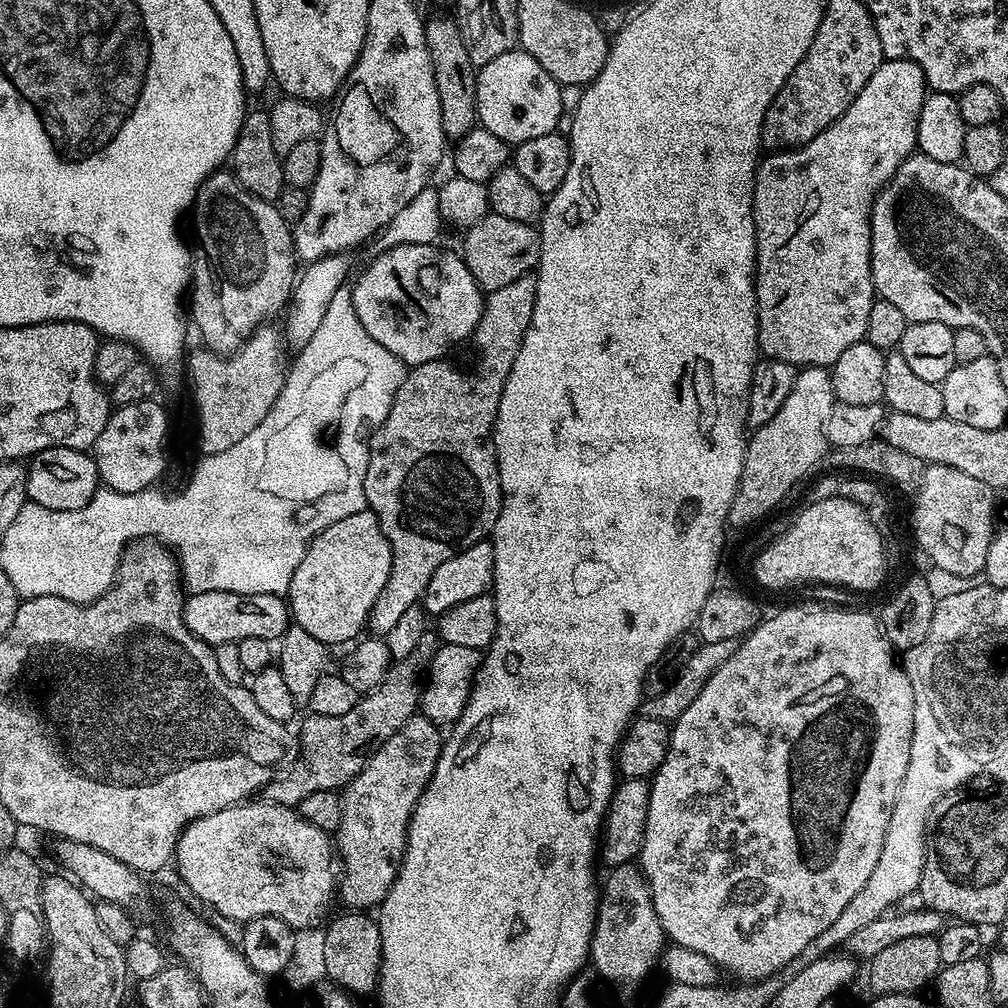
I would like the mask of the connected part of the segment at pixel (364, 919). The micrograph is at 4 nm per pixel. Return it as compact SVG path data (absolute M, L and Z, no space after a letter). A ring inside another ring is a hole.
M344 910L337 920L327 921L328 929L324 932L322 947L325 950L325 970L327 979L337 989L343 989L349 994L356 992L371 993L378 983L380 971L380 955L382 954L382 938L380 937L380 925L372 920L367 911Z

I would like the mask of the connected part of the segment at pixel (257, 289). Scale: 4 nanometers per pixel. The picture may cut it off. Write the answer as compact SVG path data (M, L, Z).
M217 170L200 183L194 201L195 212L196 236L200 239L200 252L204 256L195 257L195 268L190 277L190 320L196 323L204 339L205 349L231 354L238 351L257 328L271 321L268 320L271 316L279 317L292 299L292 286L298 275L296 249L292 246L292 228L289 221L282 218L273 201L250 194L250 190L241 186L235 175L228 170Z

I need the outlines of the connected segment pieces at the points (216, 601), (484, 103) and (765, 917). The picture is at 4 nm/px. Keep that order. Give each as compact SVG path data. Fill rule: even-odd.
M226 590L193 592L184 602L186 630L213 646L234 644L242 638L262 638L269 642L284 635L290 627L290 609L284 596L234 594Z
M513 50L498 54L494 62L486 62L476 73L476 118L479 127L498 134L509 146L550 134L560 127L562 114L561 85L556 83L530 54Z
M792 604L773 616L765 615L760 623L737 643L734 654L710 674L710 682L698 690L698 698L686 709L680 717L671 725L670 742L666 750L666 758L662 758L662 766L651 777L648 789L650 790L650 808L646 810L646 838L642 842L642 850L638 857L638 867L648 880L648 889L652 895L654 910L658 914L658 922L662 922L662 930L665 937L673 945L678 947L689 947L710 958L710 962L716 964L717 969L729 972L736 982L761 981L768 976L775 976L783 973L784 967L791 960L796 960L808 947L816 944L818 934L822 934L846 910L847 904L854 899L854 894L870 882L870 874L874 874L874 866L878 866L878 854L882 854L882 846L886 838L886 830L890 826L890 814L894 810L894 802L898 798L898 790L902 786L902 778L906 778L906 766L910 762L910 742L914 734L914 686L910 682L907 671L898 661L897 653L892 643L886 638L884 629L880 627L879 619L868 612L859 612L856 608L831 608L828 604Z

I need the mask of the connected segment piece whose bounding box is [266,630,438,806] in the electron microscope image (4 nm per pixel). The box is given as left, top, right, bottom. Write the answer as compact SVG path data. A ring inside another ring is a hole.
M425 630L414 651L395 661L384 681L374 691L361 695L347 714L305 715L304 725L298 731L298 755L283 775L268 783L267 799L274 804L299 806L302 798L318 794L318 790L336 792L349 784L366 767L374 749L383 746L406 726L409 718L417 715L422 681L436 653L437 640L435 631Z

